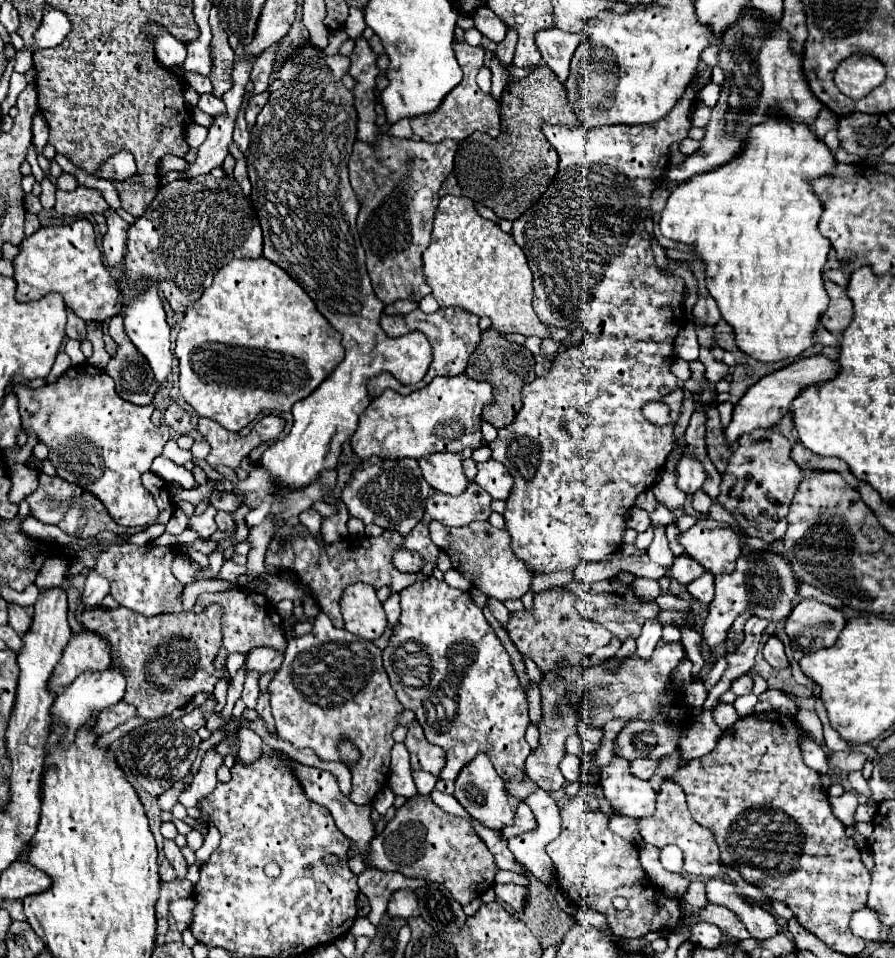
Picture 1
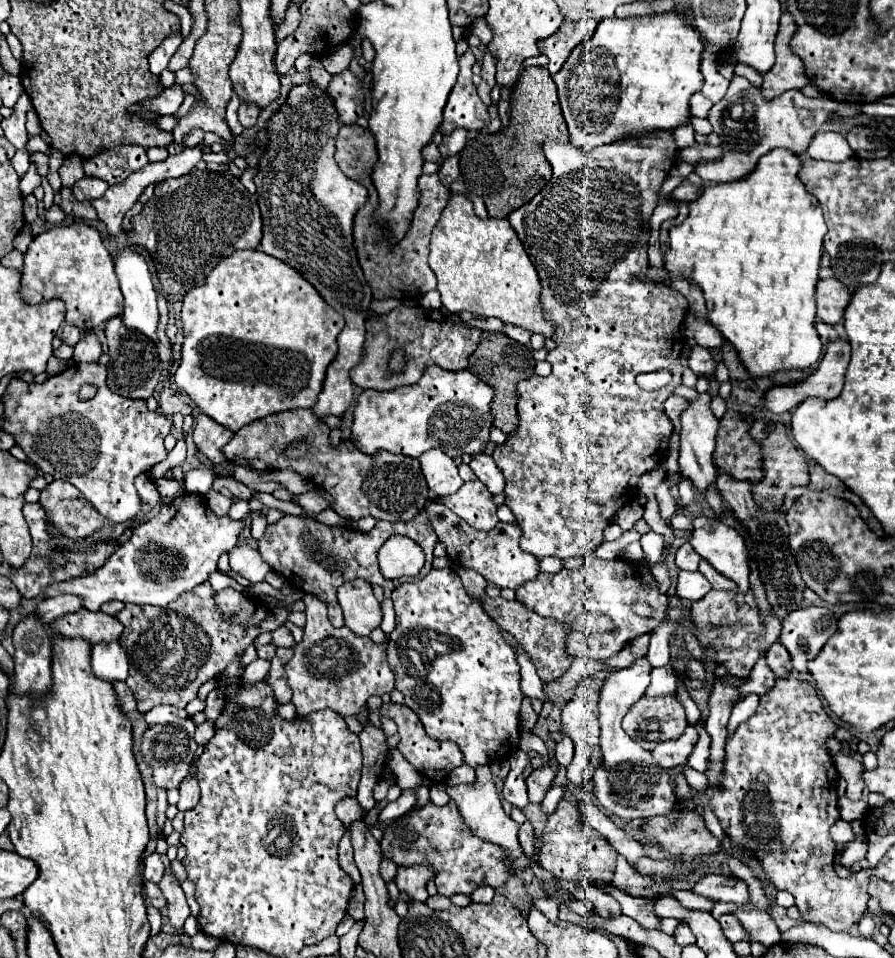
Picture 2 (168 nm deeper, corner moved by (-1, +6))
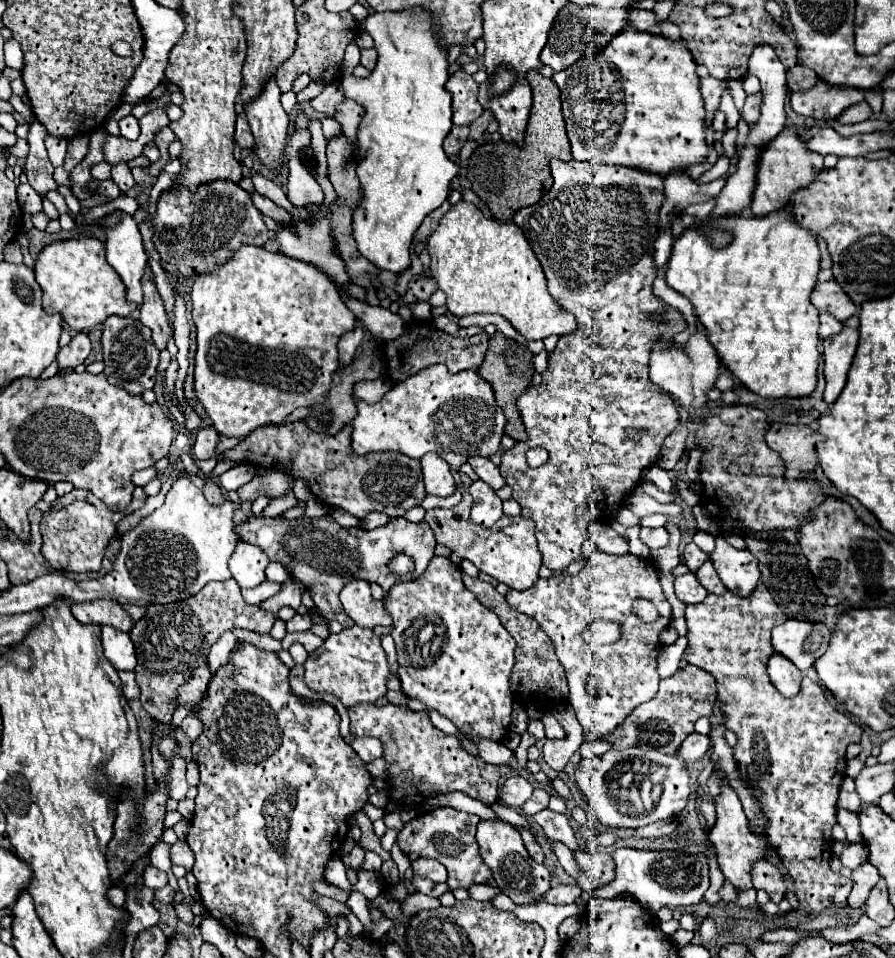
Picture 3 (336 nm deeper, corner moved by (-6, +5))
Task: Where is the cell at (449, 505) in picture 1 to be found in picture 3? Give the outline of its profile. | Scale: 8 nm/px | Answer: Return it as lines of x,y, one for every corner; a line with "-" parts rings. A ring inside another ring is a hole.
480,479
474,481
470,521
480,527
492,527
500,517
502,517
502,499
496,495
496,491
488,483

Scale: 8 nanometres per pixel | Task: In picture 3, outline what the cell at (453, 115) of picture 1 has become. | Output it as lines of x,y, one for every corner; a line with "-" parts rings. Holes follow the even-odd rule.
458,69
448,79
448,91
452,93
452,121
454,125
472,125
482,115
482,105
478,103
478,83
474,77

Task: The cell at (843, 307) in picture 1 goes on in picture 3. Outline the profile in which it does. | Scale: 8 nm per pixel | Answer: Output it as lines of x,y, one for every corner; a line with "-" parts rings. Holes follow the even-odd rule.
826,281
826,283
818,283
812,291
810,301
818,307
828,311
834,319
838,319
840,323
844,323
848,317
852,317
858,307
852,303
852,299
842,291
842,287
836,281

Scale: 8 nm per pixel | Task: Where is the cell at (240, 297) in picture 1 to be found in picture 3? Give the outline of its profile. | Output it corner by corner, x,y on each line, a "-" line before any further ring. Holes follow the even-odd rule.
242,247
240,251
236,251
236,255
232,255
232,259
224,265
218,267
214,273
208,275
198,275
194,285
192,285
192,319
198,331
198,349
196,349
196,367
194,367
194,393
196,399
204,405
208,417
212,419
214,429
220,435
226,437
244,437
250,431
262,427
262,425
270,425
270,423
280,423
284,421
292,411
296,411
298,407
314,407
326,401
328,391
332,387
332,375
334,371
340,367
338,365
338,339
342,333
350,331
356,325
356,317
354,313
344,305
336,285
320,271
316,271
316,267
310,267
308,263
300,263
298,259
286,257
278,251
270,251
266,247

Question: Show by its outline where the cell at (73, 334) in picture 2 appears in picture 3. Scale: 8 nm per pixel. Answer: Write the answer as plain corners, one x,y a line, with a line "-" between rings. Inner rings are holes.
78,333
72,337
70,345
62,347
58,351
58,365
60,369
66,369
66,367
76,367
80,363
84,363
84,359
90,355
92,351
92,345
90,345
90,339
86,333

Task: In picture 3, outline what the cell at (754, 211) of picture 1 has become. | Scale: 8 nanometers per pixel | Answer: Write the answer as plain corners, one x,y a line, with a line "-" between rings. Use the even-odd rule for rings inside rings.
782,207
764,217
746,211
686,227
674,241
670,261
666,263
666,283
690,299
696,317
708,331
708,341
742,385
762,397
806,397
816,387
822,357
818,349
818,309
810,303
818,271
820,249
816,235
796,221
790,207
-
714,227
732,235
728,247
716,249
710,243
708,233

